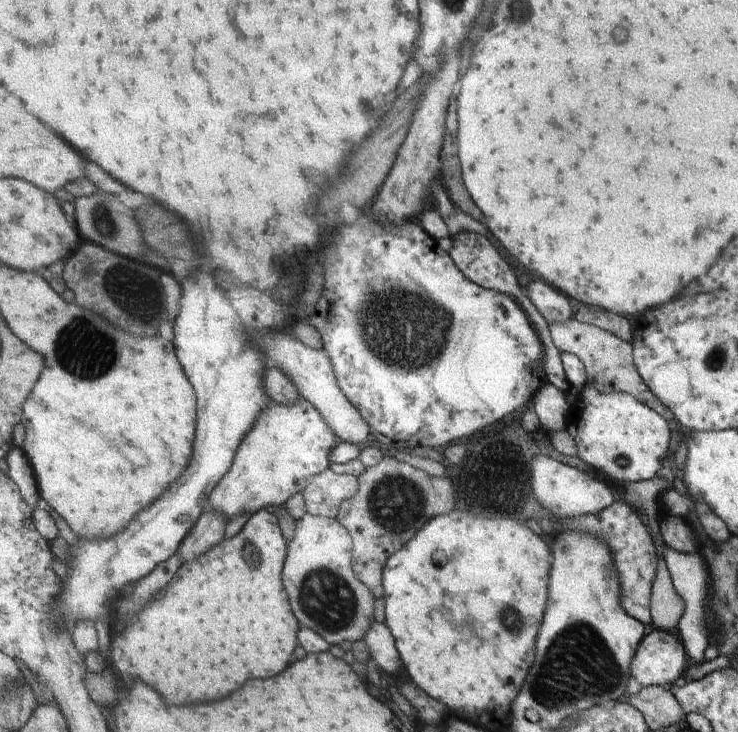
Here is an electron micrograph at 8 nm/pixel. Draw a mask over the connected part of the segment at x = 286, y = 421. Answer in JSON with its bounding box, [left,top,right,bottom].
[209,397,340,519]

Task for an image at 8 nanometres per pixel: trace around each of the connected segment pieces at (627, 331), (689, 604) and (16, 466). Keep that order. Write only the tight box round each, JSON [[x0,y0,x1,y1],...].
[[574,301,634,343],[662,546,709,665],[6,446,41,508]]

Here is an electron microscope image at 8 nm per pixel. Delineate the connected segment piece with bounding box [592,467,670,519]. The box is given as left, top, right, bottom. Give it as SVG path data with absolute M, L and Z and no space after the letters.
M593 467L593 475L596 480L605 482L611 492L613 489L624 495L625 500L637 512L639 513L640 508L644 509L646 518L656 518L658 514L658 502L656 501L657 496L664 490L667 489L670 484L661 477L653 477L652 479L641 481L641 482L627 482L619 480L609 476L603 470Z

